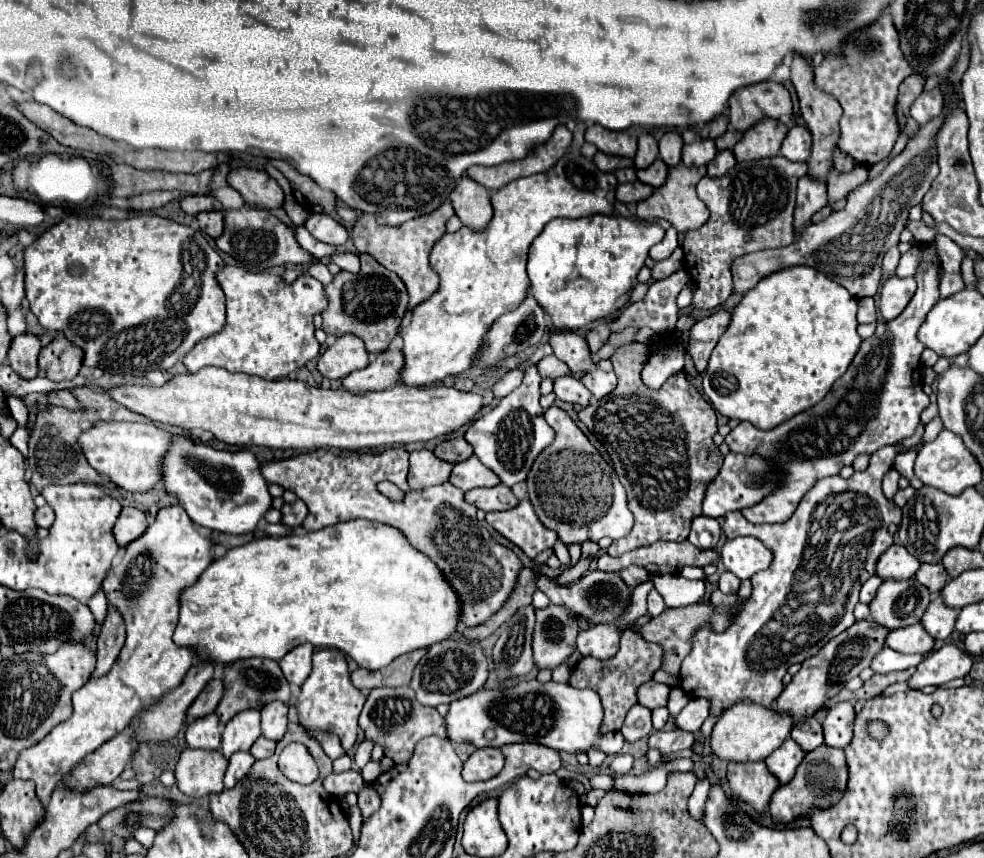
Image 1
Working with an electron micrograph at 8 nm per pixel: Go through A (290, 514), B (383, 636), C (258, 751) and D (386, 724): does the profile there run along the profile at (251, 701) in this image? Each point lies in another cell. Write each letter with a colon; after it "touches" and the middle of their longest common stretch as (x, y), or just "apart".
A: apart
B: touches (250, 658)
C: apart
D: apart

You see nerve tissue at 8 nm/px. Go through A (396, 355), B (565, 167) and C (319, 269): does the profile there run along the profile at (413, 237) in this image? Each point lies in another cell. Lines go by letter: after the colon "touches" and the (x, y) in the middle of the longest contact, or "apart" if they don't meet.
A: apart
B: touches (434, 270)
C: apart

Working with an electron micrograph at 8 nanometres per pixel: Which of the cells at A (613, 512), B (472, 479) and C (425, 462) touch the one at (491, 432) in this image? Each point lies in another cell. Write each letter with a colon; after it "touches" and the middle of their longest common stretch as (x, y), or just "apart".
A: touches (545, 446)
B: touches (488, 467)
C: apart

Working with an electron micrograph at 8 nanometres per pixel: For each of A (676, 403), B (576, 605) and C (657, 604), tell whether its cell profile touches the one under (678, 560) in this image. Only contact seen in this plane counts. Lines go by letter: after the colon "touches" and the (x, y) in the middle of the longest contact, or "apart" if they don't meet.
A: touches (646, 545)
B: touches (605, 571)
C: apart

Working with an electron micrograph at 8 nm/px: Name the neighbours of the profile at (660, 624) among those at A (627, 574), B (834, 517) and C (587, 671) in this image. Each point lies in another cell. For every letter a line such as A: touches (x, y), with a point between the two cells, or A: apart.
A: apart
B: touches (711, 631)
C: touches (652, 642)

